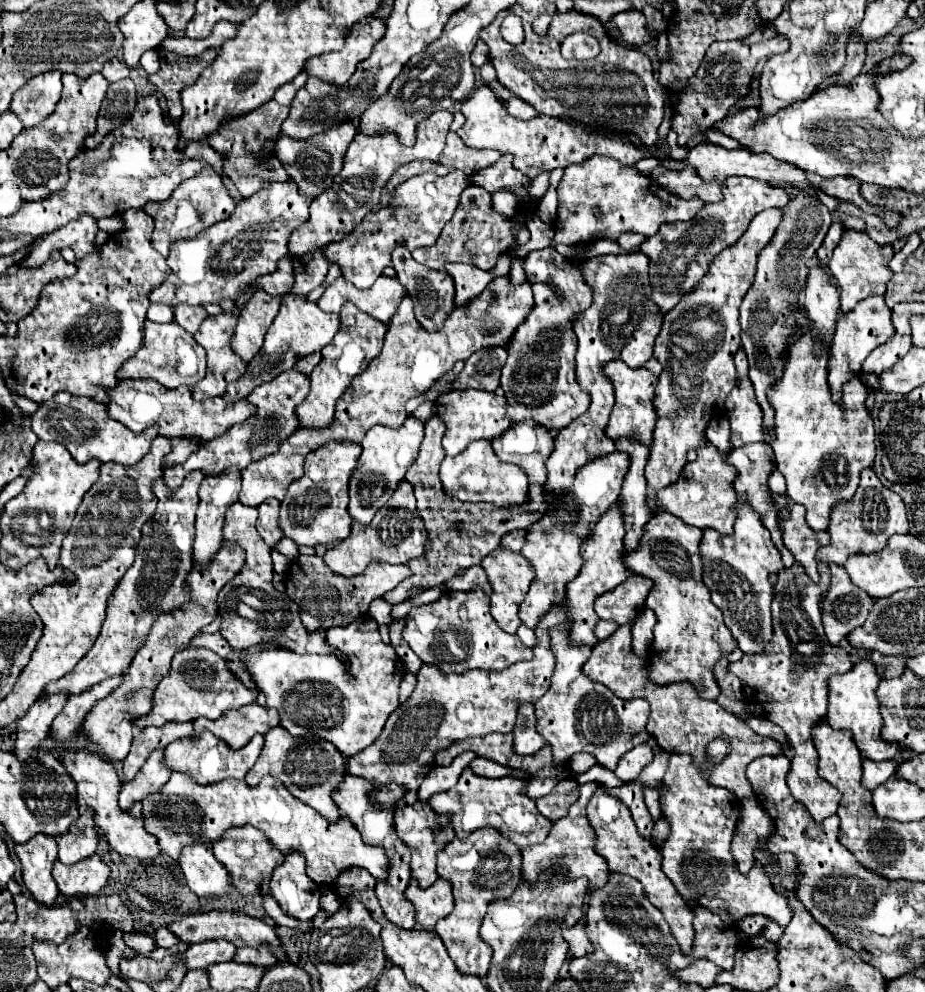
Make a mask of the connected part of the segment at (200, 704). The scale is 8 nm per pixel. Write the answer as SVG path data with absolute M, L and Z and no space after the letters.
M187 647L173 657L171 671L153 693L153 707L147 715L133 721L135 727L163 727L169 721L195 721L197 717L217 719L229 709L241 709L257 699L257 689L245 689L241 681L227 669L223 657L197 647Z

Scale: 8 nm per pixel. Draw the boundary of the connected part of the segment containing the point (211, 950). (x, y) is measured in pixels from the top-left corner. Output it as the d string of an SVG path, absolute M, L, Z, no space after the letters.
M201 941L189 945L187 953L183 953L183 963L187 963L189 969L201 969L209 967L213 963L231 961L235 955L235 945L231 941Z

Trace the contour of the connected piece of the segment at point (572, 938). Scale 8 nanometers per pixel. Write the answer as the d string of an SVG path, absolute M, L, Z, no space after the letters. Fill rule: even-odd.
M571 927L571 929L563 929L563 937L569 943L569 949L573 951L575 957L585 957L593 951L593 943L587 937L587 931L583 927Z

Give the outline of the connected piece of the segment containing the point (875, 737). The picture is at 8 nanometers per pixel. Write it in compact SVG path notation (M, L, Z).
M865 659L861 663L857 663L851 673L843 673L843 675L835 675L829 681L829 713L827 713L827 723L833 729L845 729L853 733L855 745L861 751L861 755L869 761L893 761L899 753L901 747L897 743L885 741L881 737L881 713L879 713L879 705L877 705L877 697L875 697L875 689L879 685L881 677L875 671L875 665Z

